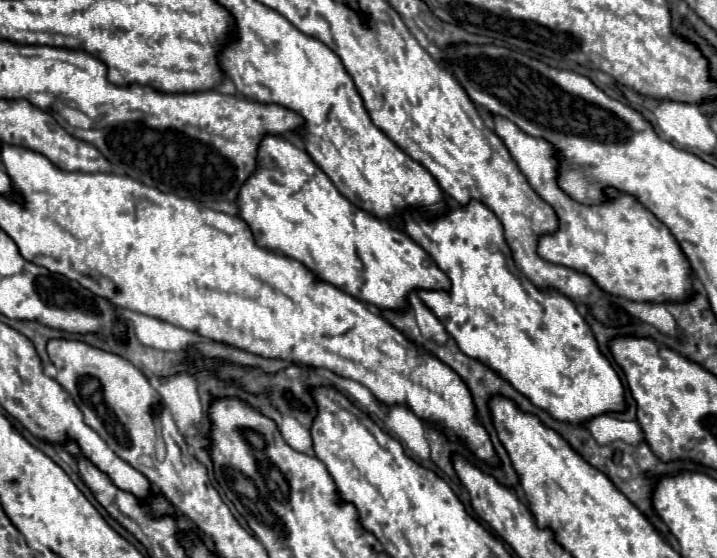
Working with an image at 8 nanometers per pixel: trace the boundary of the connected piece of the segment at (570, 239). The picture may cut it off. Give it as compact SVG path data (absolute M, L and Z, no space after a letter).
M494 115L492 121L494 121L494 133L504 141L506 149L518 163L520 171L524 173L532 189L558 215L558 229L538 239L538 255L542 259L556 263L556 265L570 267L578 273L584 273L592 277L594 283L602 291L622 295L632 301L664 303L664 301L684 301L690 297L694 287L690 279L692 267L688 259L680 251L680 245L676 243L676 239L672 239L672 233L668 231L668 227L664 227L664 223L660 223L642 203L636 203L632 195L620 195L620 191L616 191L614 187L612 191L608 191L608 199L604 199L604 203L598 203L598 205L576 203L576 199L572 199L570 195L564 195L564 191L560 191L560 185L556 183L556 159L552 159L552 143L548 143L546 139L532 139L532 135L524 135L524 131L516 127L516 123L508 123L508 119L500 119L500 115Z

